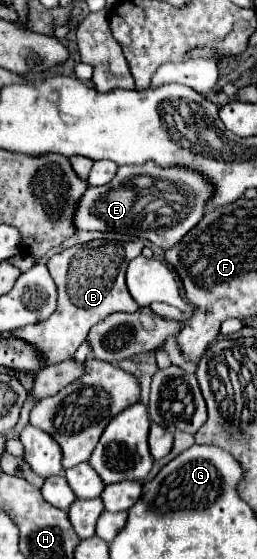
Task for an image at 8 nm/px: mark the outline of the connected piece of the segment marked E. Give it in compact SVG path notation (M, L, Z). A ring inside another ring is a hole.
M156 163L118 167L108 185L86 189L74 213L74 227L86 231L132 233L162 249L170 249L204 217L210 191L214 191L214 187L210 187L202 175L186 171L186 167L158 167Z

